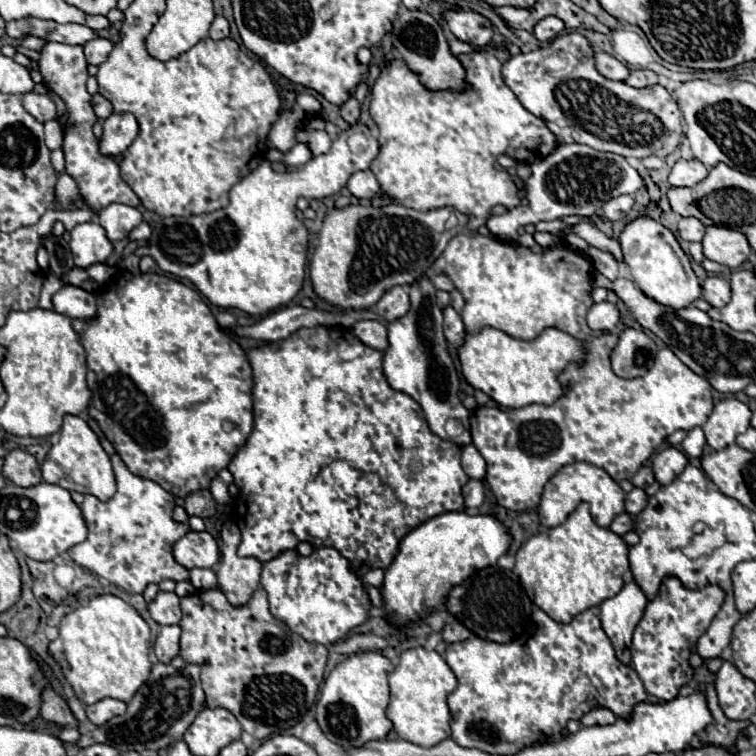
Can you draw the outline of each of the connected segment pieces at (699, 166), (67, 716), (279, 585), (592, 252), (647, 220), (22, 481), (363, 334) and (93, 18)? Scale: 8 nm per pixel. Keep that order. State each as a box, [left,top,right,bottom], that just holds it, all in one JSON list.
[[669,159,707,187],[41,689,81,729],[261,547,371,645],[587,247,617,281],[619,217,701,309],[3,449,43,487],[353,321,387,349],[85,15,109,31]]

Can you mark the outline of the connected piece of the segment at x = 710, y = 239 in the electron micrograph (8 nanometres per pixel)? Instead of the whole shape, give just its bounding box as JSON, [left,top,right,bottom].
[703,225,751,269]

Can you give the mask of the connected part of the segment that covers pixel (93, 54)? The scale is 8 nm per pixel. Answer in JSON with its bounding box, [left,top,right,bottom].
[83,37,113,65]

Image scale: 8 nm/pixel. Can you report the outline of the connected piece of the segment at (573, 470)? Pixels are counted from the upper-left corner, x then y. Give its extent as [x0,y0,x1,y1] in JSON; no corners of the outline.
[537,463,625,527]

